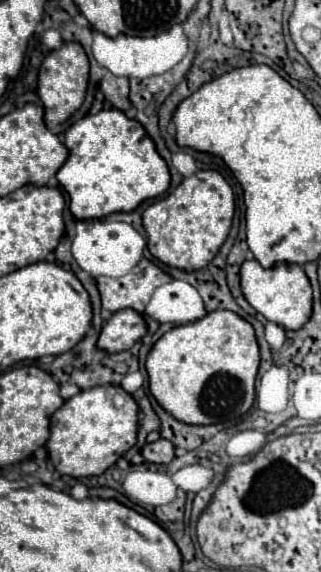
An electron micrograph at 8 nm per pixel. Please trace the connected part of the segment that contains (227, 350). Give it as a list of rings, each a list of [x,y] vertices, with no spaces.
[[[217,309],[207,313],[199,321],[167,331],[149,351],[145,369],[149,375],[149,391],[167,413],[187,425],[215,425],[227,423],[229,419],[239,419],[251,409],[255,401],[255,379],[259,371],[259,361],[261,355],[253,327],[237,313]]]

